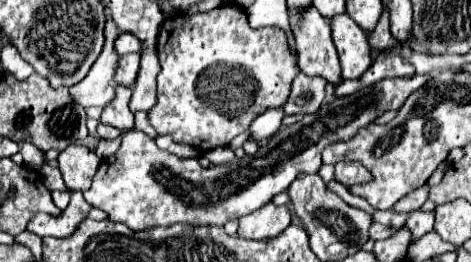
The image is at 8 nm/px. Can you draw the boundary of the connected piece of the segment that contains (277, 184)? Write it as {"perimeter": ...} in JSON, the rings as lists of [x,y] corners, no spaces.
{"perimeter":[[[414,74],[408,78],[388,78],[388,80],[374,82],[372,86],[366,86],[364,90],[358,90],[352,96],[336,98],[334,102],[324,104],[316,114],[306,114],[296,124],[280,128],[268,140],[266,146],[258,148],[258,152],[254,156],[244,156],[236,162],[228,162],[222,166],[202,168],[198,158],[176,158],[174,154],[160,150],[156,146],[156,142],[152,138],[148,138],[148,134],[140,134],[138,130],[126,132],[122,136],[122,144],[116,150],[116,154],[112,154],[110,158],[104,158],[100,162],[102,168],[94,176],[92,188],[84,192],[84,198],[90,206],[104,210],[112,222],[122,222],[122,224],[130,226],[132,230],[170,226],[170,224],[178,224],[178,222],[194,224],[194,226],[224,226],[228,220],[236,220],[246,214],[252,214],[254,210],[272,202],[272,198],[276,194],[288,190],[288,186],[300,172],[308,172],[308,174],[318,172],[322,166],[322,150],[328,144],[352,138],[352,134],[356,134],[356,130],[360,130],[362,126],[368,126],[378,116],[382,116],[386,110],[398,110],[404,104],[404,100],[414,90],[420,90],[420,86],[424,86],[430,78],[432,78],[430,74]]]}

